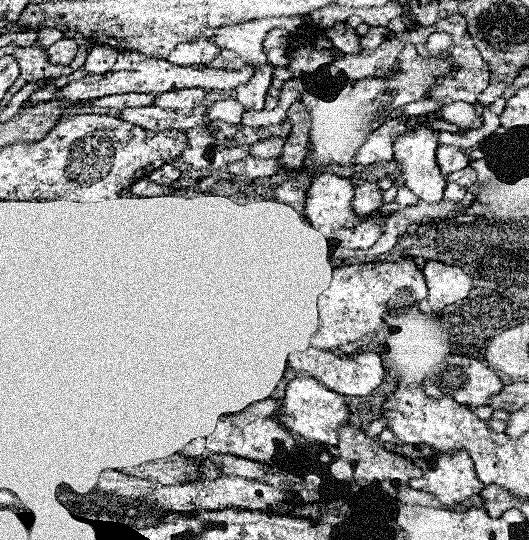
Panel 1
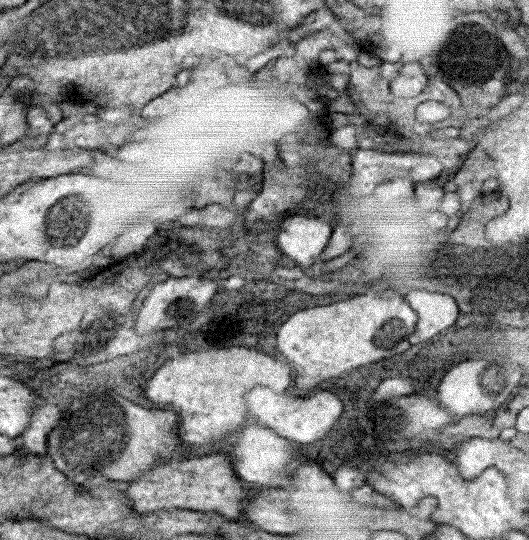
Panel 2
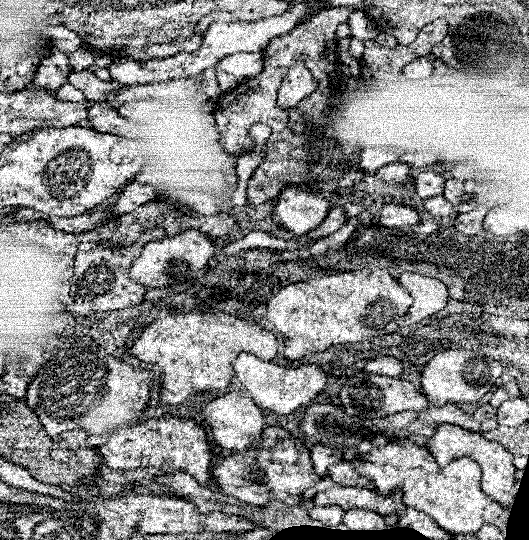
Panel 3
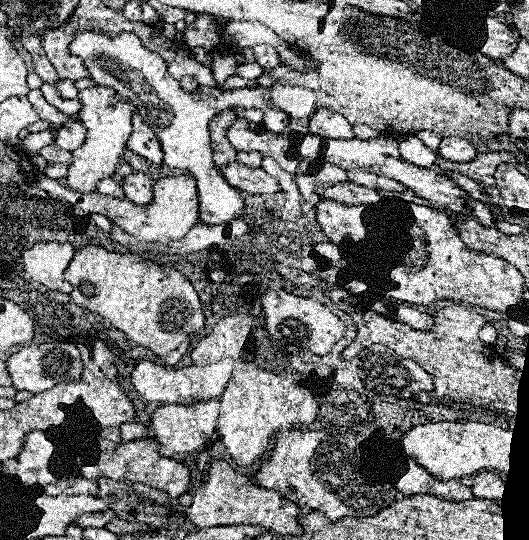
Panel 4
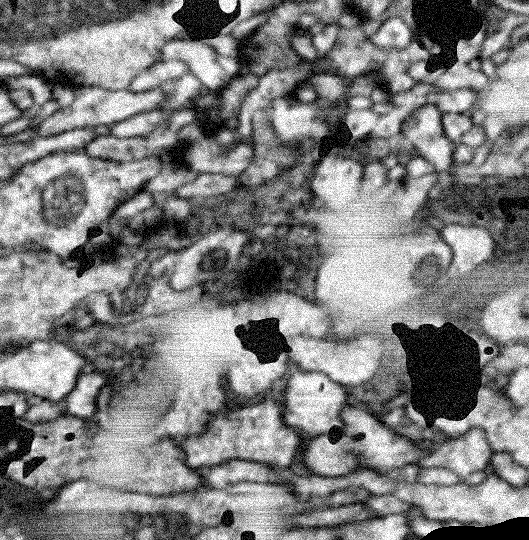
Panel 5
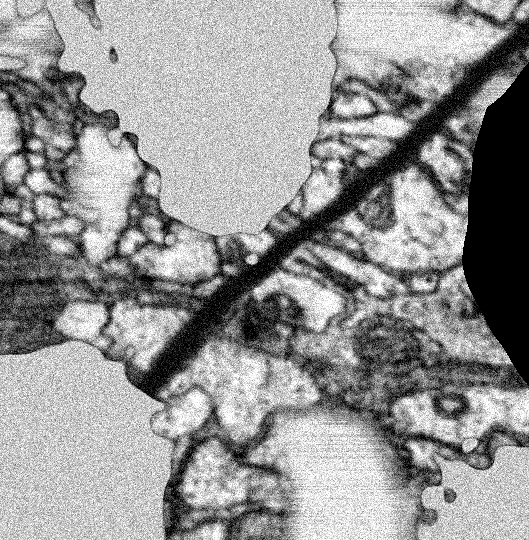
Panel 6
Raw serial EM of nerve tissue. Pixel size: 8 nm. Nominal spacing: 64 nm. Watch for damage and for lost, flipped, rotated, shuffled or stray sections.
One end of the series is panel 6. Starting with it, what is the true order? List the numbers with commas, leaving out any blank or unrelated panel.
6, 4, 1, 5, 2, 3

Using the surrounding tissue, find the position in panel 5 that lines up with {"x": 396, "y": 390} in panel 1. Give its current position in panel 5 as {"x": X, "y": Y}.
{"x": 398, "y": 371}

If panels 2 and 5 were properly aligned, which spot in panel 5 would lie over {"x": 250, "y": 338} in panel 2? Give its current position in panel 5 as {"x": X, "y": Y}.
{"x": 287, "y": 284}

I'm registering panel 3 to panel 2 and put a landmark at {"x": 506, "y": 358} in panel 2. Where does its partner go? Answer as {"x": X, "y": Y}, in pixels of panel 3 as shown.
{"x": 494, "y": 349}

